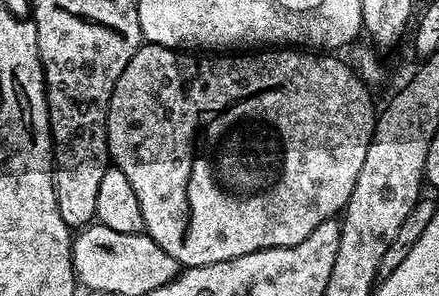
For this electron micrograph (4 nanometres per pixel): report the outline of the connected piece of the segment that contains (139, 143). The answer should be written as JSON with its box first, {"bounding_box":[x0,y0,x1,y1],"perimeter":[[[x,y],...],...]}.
{"bounding_box":[107,44,377,267],"perimeter":[[[142,44],[135,52],[135,56],[131,56],[127,68],[123,68],[123,76],[119,76],[119,80],[111,92],[109,111],[107,112],[109,156],[112,165],[117,166],[119,172],[123,172],[123,176],[127,176],[127,180],[131,180],[131,188],[135,190],[135,196],[139,198],[139,208],[143,210],[144,233],[149,234],[151,240],[155,240],[155,244],[159,244],[159,248],[163,248],[163,252],[167,252],[167,256],[175,256],[175,260],[182,267],[210,266],[219,264],[223,260],[235,260],[235,256],[247,256],[251,252],[259,252],[267,248],[294,246],[299,244],[299,240],[307,240],[307,236],[311,236],[311,232],[315,232],[315,228],[319,228],[319,224],[336,219],[344,211],[347,200],[355,188],[355,180],[359,180],[359,171],[363,169],[363,160],[367,157],[367,148],[371,144],[373,125],[377,123],[375,106],[373,110],[373,98],[369,95],[368,89],[370,90],[370,87],[366,85],[361,75],[350,63],[348,66],[347,63],[340,62],[337,56],[330,56],[325,52],[306,52],[301,48],[265,48],[260,52],[229,52],[224,56],[198,56],[193,52],[169,50],[165,46]]]}

